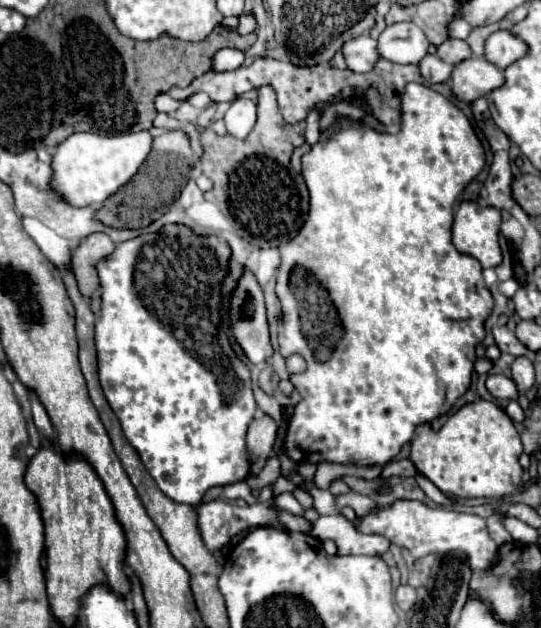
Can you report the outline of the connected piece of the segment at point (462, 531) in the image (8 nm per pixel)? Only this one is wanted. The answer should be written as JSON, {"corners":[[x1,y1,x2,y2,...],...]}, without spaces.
{"corners":[[397,499,387,507,373,507,365,517,357,523,359,533,377,533,387,537,391,543,407,549,413,557,421,559,431,553,449,553,449,551,465,551,471,565,477,565,477,569,489,569,497,561,499,547,489,537,485,519,479,515,469,515,461,511,453,511,451,508,436,505,427,507,421,501,405,501]]}

